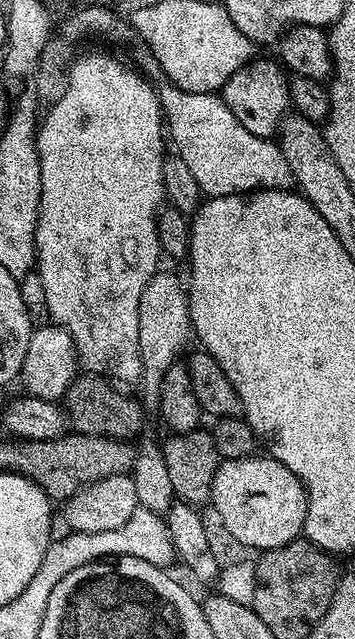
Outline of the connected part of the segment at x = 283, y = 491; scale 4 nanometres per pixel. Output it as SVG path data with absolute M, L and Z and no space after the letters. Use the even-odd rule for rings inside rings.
M273 457L221 460L212 484L211 508L216 508L224 529L240 545L263 551L297 540L304 532L308 495L304 484Z

